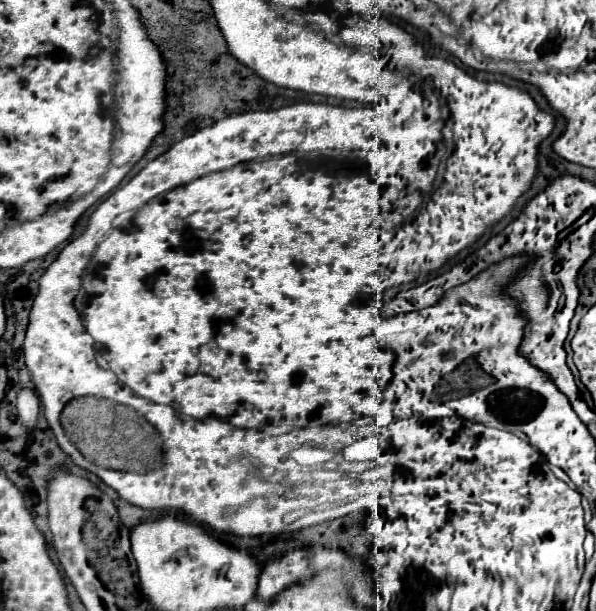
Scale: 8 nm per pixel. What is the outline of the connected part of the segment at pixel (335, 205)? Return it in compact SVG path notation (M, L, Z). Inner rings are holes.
M279 16L279 24L283 24L283 28L279 28L279 36L277 36L277 48L275 50L271 50L271 52L283 52L283 76L275 76L275 80L271 80L273 84L277 84L279 86L279 80L283 80L283 88L291 88L291 90L303 90L303 92L311 92L311 94L323 94L323 96L335 96L335 98L341 98L341 100L357 100L357 102L367 102L367 104L375 104L375 102L379 102L379 98L383 98L383 96L379 96L379 86L385 86L385 88L399 88L399 94L411 94L411 96L415 96L415 104L411 104L411 112L407 112L407 119L403 120L403 124L399 124L399 146L397 146L397 164L395 164L395 148L393 148L393 158L391 160L387 160L387 164L379 164L379 168L383 168L383 172L371 172L371 170L367 170L367 172L349 172L349 174L343 174L343 176L331 176L331 174L325 174L325 172L319 172L319 170L311 170L311 168L307 168L303 162L299 162L299 160L295 160L293 156L281 156L281 154L289 154L289 152L297 152L297 150L301 150L301 152L315 152L315 150L371 150L371 146L373 148L377 148L377 140L373 138L373 140L369 140L369 142L365 142L365 123L374 123L375 120L375 110L373 108L379 108L379 112L387 112L387 120L388 120L388 114L390 114L390 103L381 101L375 105L372 106L363 106L360 108L347 108L347 107L341 107L341 106L329 106L329 104L309 104L309 102L303 102L303 104L293 104L293 106L285 106L285 108L279 108L279 110L269 110L269 112L247 112L247 114L239 114L239 116L231 116L231 118L225 118L225 120L219 120L217 124L213 124L213 126L209 126L209 128L203 128L203 130L199 130L199 132L195 132L193 136L187 136L187 138L183 138L181 142L177 142L175 146L171 146L165 154L161 154L159 158L155 158L153 162L149 162L133 180L129 180L123 188L119 188L119 190L115 190L107 200L103 200L101 204L99 204L99 208L91 214L91 218L89 218L89 226L87 226L87 230L77 238L77 240L73 240L71 244L67 244L63 250L61 250L61 254L59 254L59 258L47 268L47 272L43 274L43 278L39 280L39 294L37 294L37 298L35 298L35 302L33 302L33 308L31 308L31 316L29 316L29 326L27 326L27 336L25 336L25 342L23 342L23 354L25 354L25 364L27 364L27 370L29 370L29 374L31 374L31 382L35 384L35 390L39 392L37 396L41 398L41 404L43 404L43 408L47 408L47 412L45 412L45 416L47 416L47 422L49 422L49 426L51 426L51 430L53 430L53 434L57 436L57 442L59 442L59 446L61 448L75 448L75 452L79 452L77 450L77 446L67 438L67 434L65 434L65 430L63 430L63 426L61 426L61 422L59 422L59 416L61 416L61 412L63 412L63 408L65 408L65 404L69 402L69 400L73 400L73 398L79 398L79 396L97 396L97 398L107 398L107 400L113 400L113 402L117 402L117 404L125 404L125 406L131 406L131 408L135 408L139 414L143 414L145 418L147 418L147 422L149 424L153 424L155 428L157 428L157 432L161 434L161 440L163 440L163 444L161 444L161 454L163 454L163 460L161 460L161 466L159 468L155 468L155 470L151 470L151 472L147 472L147 474L135 474L135 472L123 472L123 470L109 470L109 468L99 468L99 466L95 466L95 474L107 484L107 486L111 486L113 490L117 490L119 492L119 496L123 498L123 500L127 500L127 502L131 502L131 504L135 504L135 506L141 506L141 508L147 508L147 510L163 510L163 508L175 508L175 510L181 510L181 512L185 512L185 514L189 514L189 516L193 516L195 520L199 520L199 522L205 522L205 524L209 524L211 528L213 528L214 532L227 532L227 534L237 534L237 536L261 536L261 534L281 534L281 532L293 532L293 530L301 530L301 528L307 528L307 526L313 526L313 524L321 524L321 522L325 522L325 520L335 520L335 518L341 518L341 516L347 516L347 514L353 514L353 512L359 512L359 510L363 510L363 508L373 508L375 504L377 504L377 494L381 494L381 486L383 486L383 480L381 480L381 470L379 470L379 464L375 462L377 460L377 456L379 456L379 452L381 452L381 432L375 432L377 428L381 428L383 424L379 424L379 422L371 422L369 426L353 426L353 424L347 424L347 426L337 426L337 434L341 436L341 444L337 444L337 438L335 438L335 442L331 442L329 438L331 438L331 434L327 432L329 428L325 428L323 424L341 424L341 422L351 422L351 420L357 420L357 418L361 418L362 416L377 416L377 410L379 410L379 398L381 398L381 392L385 390L385 386L389 384L389 380L391 380L391 376L393 376L393 362L395 362L395 352L393 350L389 350L389 348L383 348L383 350L379 350L377 346L375 346L375 338L373 338L373 326L369 326L369 320L367 320L367 312L363 312L367 306L369 306L369 300L381 300L381 298L384 296L385 292L388 289L391 289L392 287L398 287L399 284L409 284L409 282L413 282L413 280L417 280L420 275L422 274L434 274L435 270L439 270L439 268L443 268L453 256L457 256L461 250L465 250L469 244L473 244L473 242L477 242L489 228L493 228L499 220L503 220L505 218L505 214L509 212L509 208L513 206L513 202L529 188L529 184L531 184L531 180L533 180L533 176L535 176L535 172L537 172L537 146L539 146L539 142L545 138L545 136L549 136L551 134L551 130L553 130L553 116L551 116L550 113L547 113L545 111L539 110L537 106L535 106L535 102L531 100L531 96L527 94L527 92L523 92L523 90L519 90L519 88L509 88L509 86L503 86L503 84L499 84L499 82L484 82L480 81L473 76L469 76L469 74L465 70L461 70L461 68L457 68L453 62L447 62L447 60L441 60L441 57L436 56L435 54L430 55L427 53L426 50L423 50L421 46L417 43L418 41L414 36L411 36L411 34L407 34L403 28L399 28L399 26L395 26L393 22L389 22L389 20L385 20L385 18L381 18L381 16L375 16L375 18L371 18L371 20L365 20L363 24L359 22L359 24L355 24L355 44L349 44L347 46L347 42L343 44L343 42L335 42L335 40L331 40L329 38L329 42L325 40L325 36L321 34L321 32L317 32L317 30L313 30L311 26L297 26L297 24L293 24L293 22L287 22L285 18L281 18ZM389 58L392 58L392 62L396 64L396 66L389 66ZM515 92L519 92L519 96L523 96L523 100L519 100L519 104L515 106ZM441 108L447 108L447 122L451 124L451 128L453 128L453 152L449 154L449 158L447 158L447 170L445 170L445 176L443 176L443 182L439 184L439 190L431 190L433 188L433 178L435 178L435 170L433 168L427 168L427 164L423 164L423 160L427 160L427 148L433 148L433 146L429 146L431 142L435 144L435 140L439 140L439 128L443 128L443 114L441 114ZM491 144L497 144L497 160L495 162L487 162L487 152L485 152L485 156L483 156L483 148L487 148L487 146L491 146ZM387 168L403 168L403 176L387 176ZM391 180L395 180L395 184L399 184L399 180L403 180L403 194L397 194L397 192L391 192L391 188L387 188L387 184L391 184ZM391 196L395 196L395 200L399 200L399 196L409 196L409 202L405 202L405 204L395 204L395 200L391 200ZM135 208L139 208L135 214L133 214L133 218L129 220L129 222L125 222L121 228L113 228L111 232L109 232L109 228L111 228L111 224L113 224L113 220L119 216L119 214L123 214L123 212L129 212L129 210L135 210ZM109 232L109 236L97 246L97 242L105 236ZM373 260L391 260L391 266L387 266L387 268L391 268L391 274L395 276L395 286L391 286L391 288L385 288L381 294L369 294L369 274L370 277L373 275ZM83 274L84 276L87 275L87 290L85 290L85 310L83 310L83 318L85 318L85 326L87 326L87 330L89 330L89 334L93 336L89 336L87 334L87 330L85 330L85 326L83 326L83 322L81 322L81 316L79 316L79 312L77 312L77 308L73 306L73 300L75 300L75 296L77 296L78 291L81 287L81 277ZM93 340L95 340L95 350L99 352L99 354L103 354L103 358L109 362L109 366L111 366L111 370L103 370L97 362L95 362L95 350L93 350ZM319 376L327 376L327 390L323 392L323 396L327 396L327 400L319 400L319 390L323 390L323 388L319 388ZM267 424L291 424L291 426L319 426L319 428L315 428L317 430L317 436L321 436L321 456L315 456L315 468L307 468L307 466L299 466L295 460L269 460L269 450L265 452L265 448L261 450L261 452L255 452L255 450L259 450L257 448L257 444L261 446L263 442L261 442L261 438L257 438L257 432L255 430L259 430L259 428L263 428L263 426L267 426ZM367 470L373 470L373 472L377 472L377 478L379 478L379 482L377 482L377 490L373 490L373 486L375 486L375 482L371 482L369 480L369 474L367 474Z

